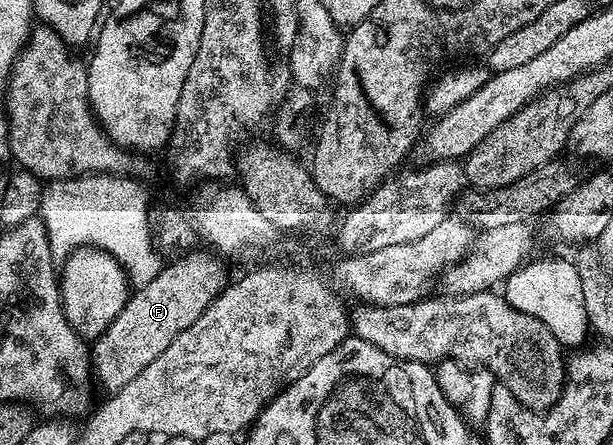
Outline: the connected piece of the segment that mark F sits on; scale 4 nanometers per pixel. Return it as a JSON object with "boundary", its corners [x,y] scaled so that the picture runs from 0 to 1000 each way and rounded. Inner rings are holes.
{"boundary":[[[312,564],[295,582],[285,584],[274,600],[261,598],[245,627],[225,647],[227,654],[212,665],[206,685],[184,712],[178,739],[165,748],[160,762],[147,773],[148,820],[158,845],[158,861],[170,870],[170,881],[196,879],[243,811],[263,802],[276,775],[282,775],[282,757],[328,703],[364,654],[374,634],[370,609],[356,571],[338,564]]]}

